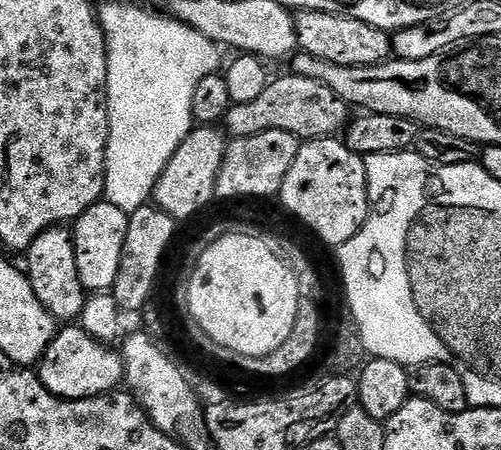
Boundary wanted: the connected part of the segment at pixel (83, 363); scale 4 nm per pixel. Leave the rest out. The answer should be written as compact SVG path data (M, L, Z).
M79 324L61 325L38 363L42 384L51 394L66 400L111 394L119 387L116 385L124 382L124 359L119 349L112 349L116 348L107 342L99 342Z

